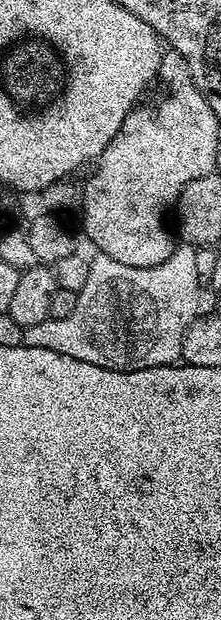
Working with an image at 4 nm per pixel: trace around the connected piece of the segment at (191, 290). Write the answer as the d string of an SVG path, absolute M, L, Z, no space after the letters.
M180 245L167 261L156 266L123 265L107 254L97 252L88 262L86 282L78 291L74 312L69 317L49 318L39 325L23 328L22 346L44 348L64 356L74 357L113 371L173 366L182 355L183 335L199 316L202 282L196 264L197 250Z

